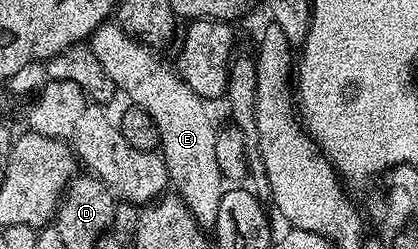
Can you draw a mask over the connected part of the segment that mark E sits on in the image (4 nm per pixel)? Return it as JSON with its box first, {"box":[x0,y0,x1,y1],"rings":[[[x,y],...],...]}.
{"box":[91,21,225,229],"rings":[[[108,21],[91,34],[91,52],[101,61],[101,69],[109,73],[116,88],[131,98],[136,107],[145,109],[157,125],[161,154],[167,166],[167,177],[174,194],[187,206],[189,213],[204,229],[214,228],[217,209],[225,190],[225,178],[217,163],[217,124],[207,112],[208,104],[179,76],[178,70],[166,67],[156,52],[144,47],[119,28],[118,22]]]}

